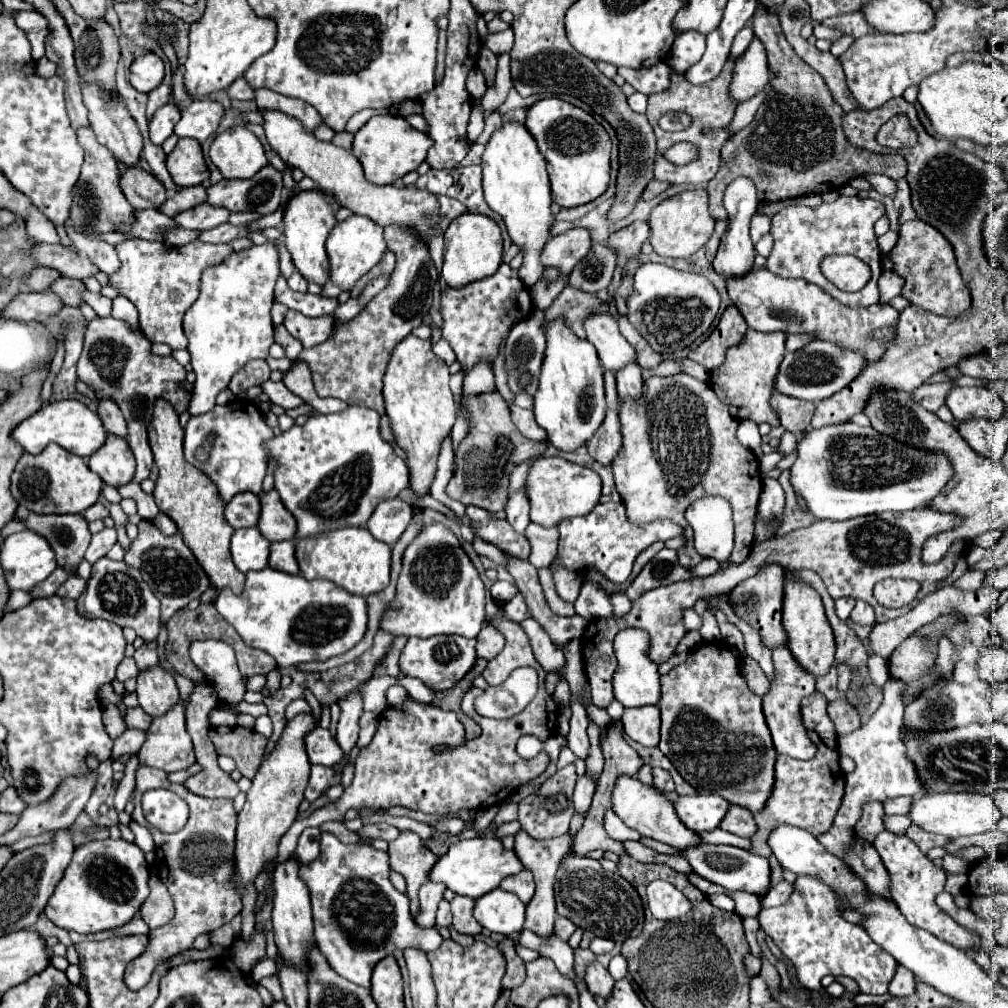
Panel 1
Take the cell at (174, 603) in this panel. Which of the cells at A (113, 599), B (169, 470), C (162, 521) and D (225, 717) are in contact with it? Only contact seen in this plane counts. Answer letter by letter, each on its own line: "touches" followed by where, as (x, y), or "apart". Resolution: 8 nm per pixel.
A: touches (147, 586)
B: touches (195, 557)
C: touches (161, 531)
D: apart

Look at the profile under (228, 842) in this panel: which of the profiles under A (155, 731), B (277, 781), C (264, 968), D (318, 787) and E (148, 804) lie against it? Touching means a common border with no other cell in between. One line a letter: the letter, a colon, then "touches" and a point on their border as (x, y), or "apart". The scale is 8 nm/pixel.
A: touches (154, 767)
B: touches (235, 856)
C: apart
D: apart
E: touches (152, 824)

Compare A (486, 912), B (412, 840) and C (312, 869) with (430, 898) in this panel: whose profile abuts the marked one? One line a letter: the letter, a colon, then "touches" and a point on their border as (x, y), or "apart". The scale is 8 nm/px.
A: apart
B: touches (418, 898)
C: touches (422, 926)

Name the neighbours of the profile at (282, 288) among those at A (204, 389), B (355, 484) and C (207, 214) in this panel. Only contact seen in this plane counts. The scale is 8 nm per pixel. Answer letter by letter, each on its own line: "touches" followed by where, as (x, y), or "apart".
A: touches (274, 286)
B: apart
C: apart

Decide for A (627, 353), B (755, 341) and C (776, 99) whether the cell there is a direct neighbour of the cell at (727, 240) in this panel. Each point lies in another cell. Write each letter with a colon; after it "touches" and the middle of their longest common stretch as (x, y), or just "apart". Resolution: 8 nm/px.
A: apart
B: apart
C: touches (730, 182)

